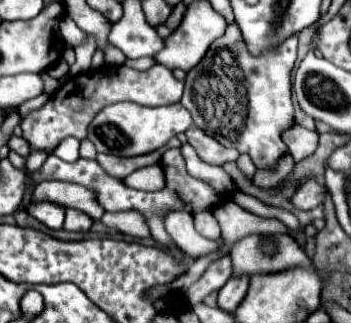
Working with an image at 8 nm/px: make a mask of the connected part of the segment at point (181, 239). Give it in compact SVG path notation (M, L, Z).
M187 211L169 213L165 217L165 227L169 231L169 237L181 247L181 251L193 259L215 253L223 247L223 237L205 239L203 235L199 235L193 227L193 217Z

